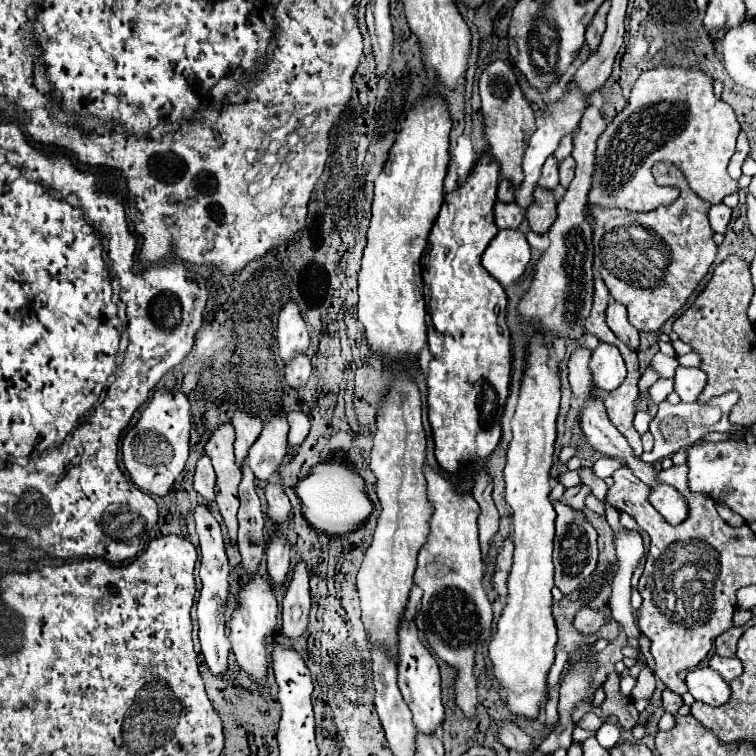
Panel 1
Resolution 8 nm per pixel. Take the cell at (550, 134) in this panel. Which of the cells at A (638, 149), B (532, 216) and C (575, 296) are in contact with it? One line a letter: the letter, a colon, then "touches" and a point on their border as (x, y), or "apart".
A: apart
B: touches (532, 201)
C: touches (581, 116)

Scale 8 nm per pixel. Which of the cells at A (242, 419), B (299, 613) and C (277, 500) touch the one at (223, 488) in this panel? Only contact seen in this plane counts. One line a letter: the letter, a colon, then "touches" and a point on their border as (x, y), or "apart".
A: touches (233, 446)
B: apart
C: apart

